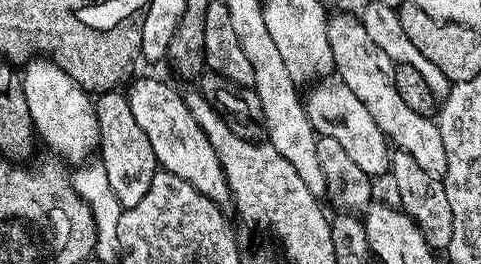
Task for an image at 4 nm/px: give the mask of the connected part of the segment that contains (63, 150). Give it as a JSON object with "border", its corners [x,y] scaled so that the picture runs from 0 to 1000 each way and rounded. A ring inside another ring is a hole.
{"border":[[[102,220],[64,223],[52,246],[44,299],[58,420],[85,534],[89,523],[98,553],[121,587],[114,595],[154,629],[177,625],[193,595],[187,587],[193,576],[198,587],[208,561],[204,436],[189,352],[166,330],[150,295],[141,295],[141,280],[133,280],[133,265],[125,265],[125,250]]]}

